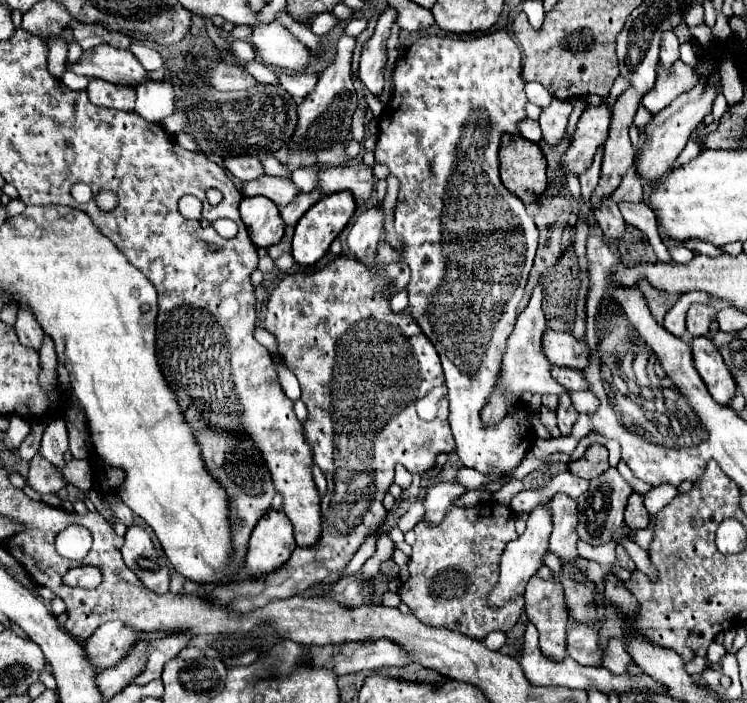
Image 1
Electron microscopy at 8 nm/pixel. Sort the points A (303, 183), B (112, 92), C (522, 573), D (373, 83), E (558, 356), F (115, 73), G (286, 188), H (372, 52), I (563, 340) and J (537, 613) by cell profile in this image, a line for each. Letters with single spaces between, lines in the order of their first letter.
A
B
C
D H
E I
F
G
J

